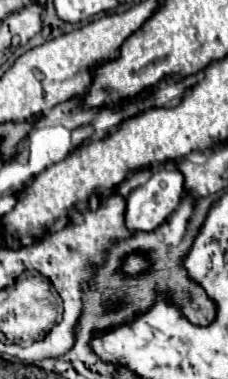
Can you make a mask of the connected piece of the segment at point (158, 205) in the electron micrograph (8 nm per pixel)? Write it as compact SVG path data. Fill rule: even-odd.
M154 172L144 186L130 192L124 212L126 228L152 232L176 210L182 196L184 176L180 172Z

